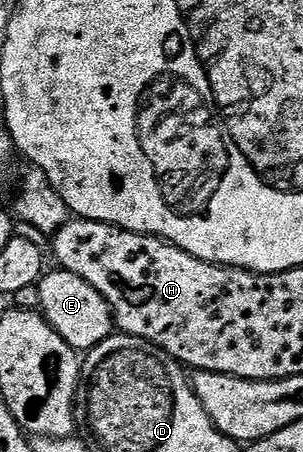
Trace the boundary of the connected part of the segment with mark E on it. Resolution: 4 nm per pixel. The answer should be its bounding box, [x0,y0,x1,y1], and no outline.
[38,271,116,354]

